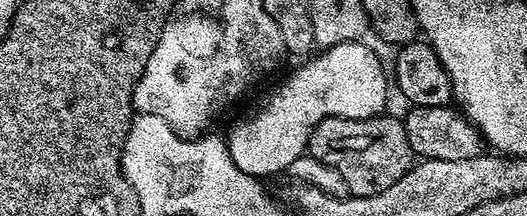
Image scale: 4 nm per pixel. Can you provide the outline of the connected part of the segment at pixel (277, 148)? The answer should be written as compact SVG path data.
M364 40L339 43L330 49L320 50L304 63L298 64L301 66L266 99L262 109L257 109L250 117L243 118L230 131L227 144L235 167L239 167L239 171L258 179L266 179L265 177L271 176L272 173L284 174L289 165L295 163L295 159L299 159L306 152L314 127L325 117L363 118L384 114L389 89L391 93L387 69L386 66L385 69L381 66L376 51L365 44Z

